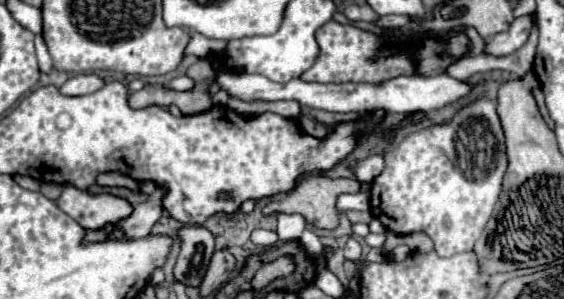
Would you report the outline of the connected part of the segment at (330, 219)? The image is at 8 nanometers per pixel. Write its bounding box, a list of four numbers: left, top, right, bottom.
[263,175,361,229]

